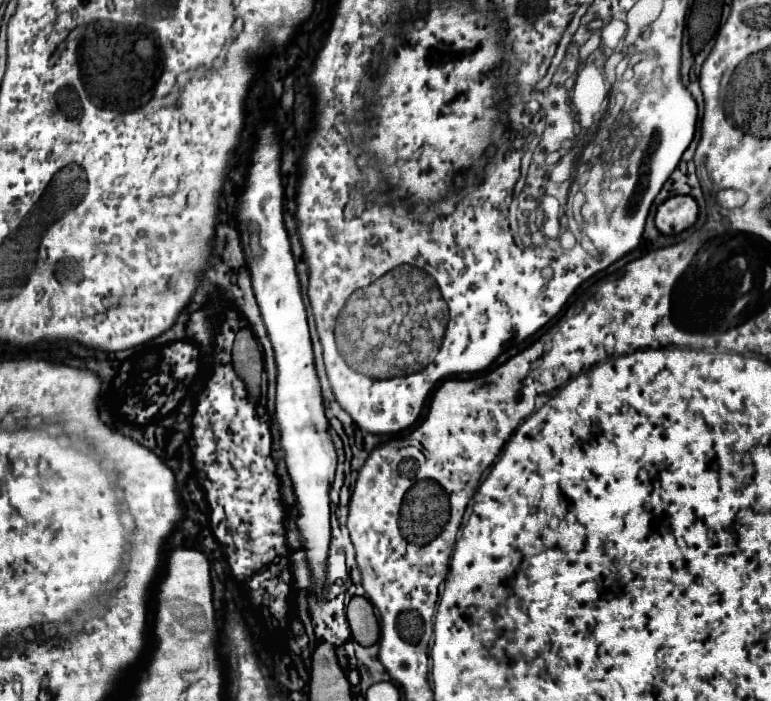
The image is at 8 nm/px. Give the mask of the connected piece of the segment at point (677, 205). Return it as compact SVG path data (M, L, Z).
M672 196L658 206L656 228L662 234L680 234L696 222L698 206L692 196Z

